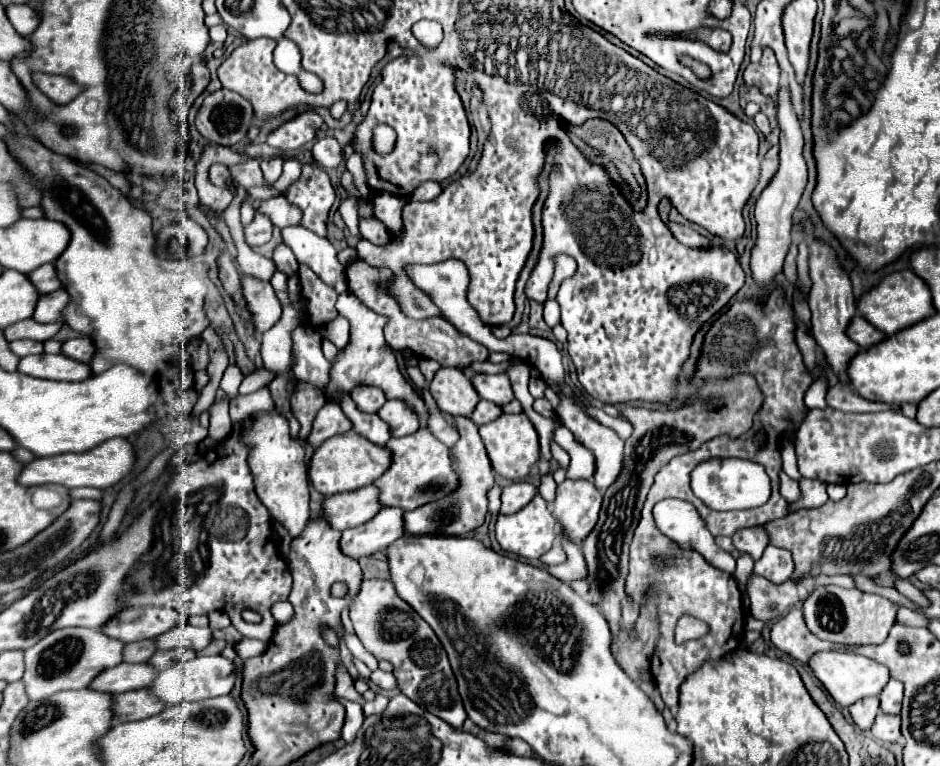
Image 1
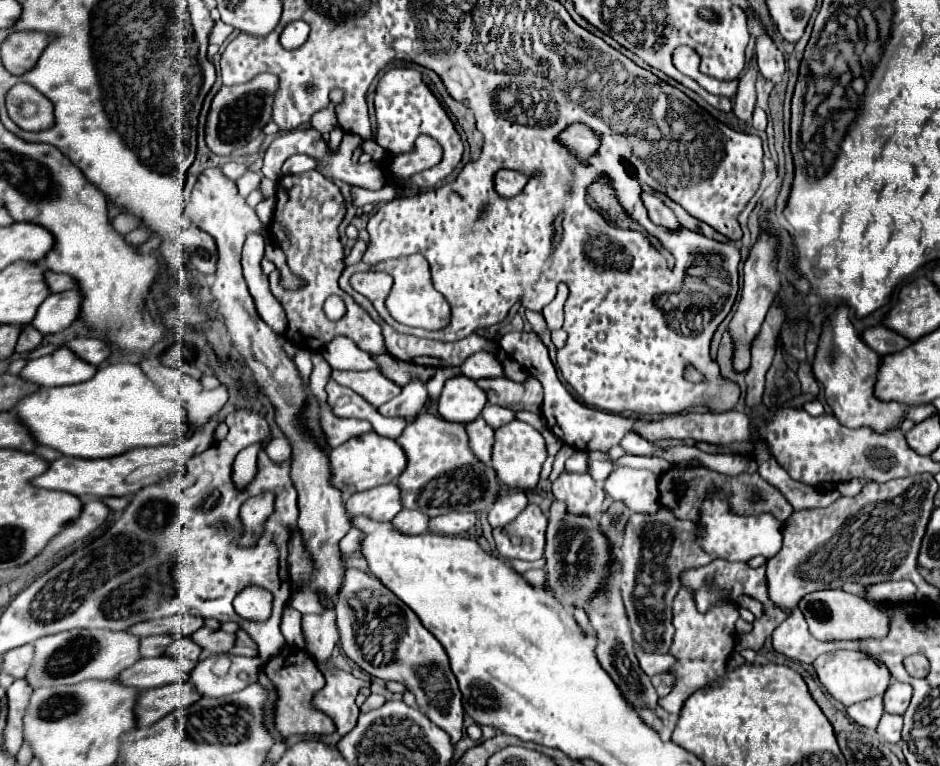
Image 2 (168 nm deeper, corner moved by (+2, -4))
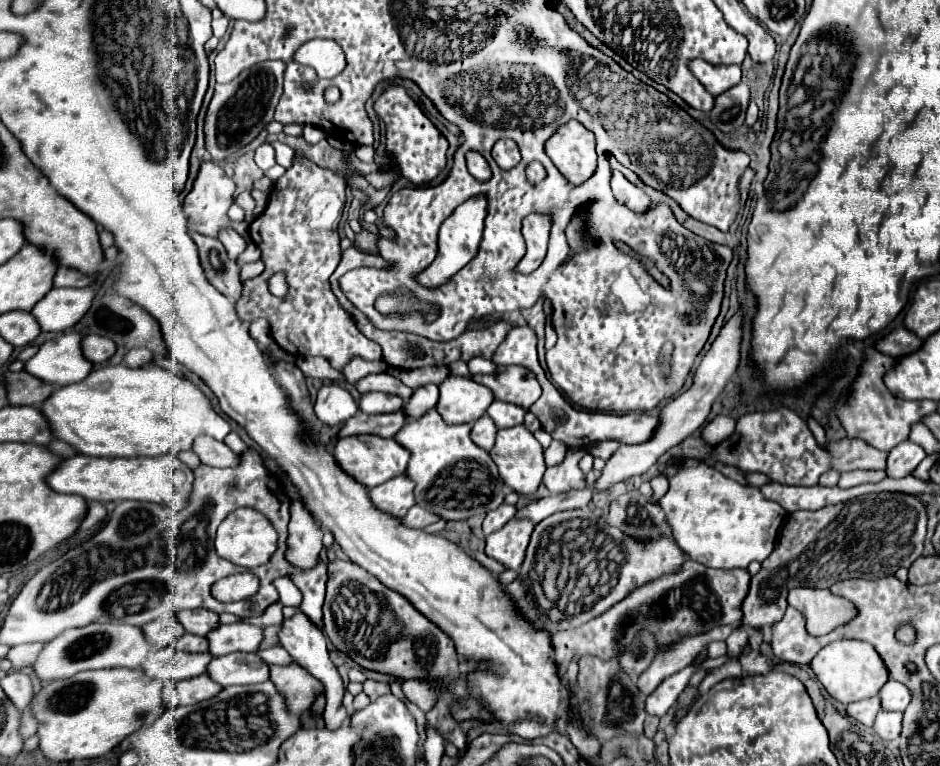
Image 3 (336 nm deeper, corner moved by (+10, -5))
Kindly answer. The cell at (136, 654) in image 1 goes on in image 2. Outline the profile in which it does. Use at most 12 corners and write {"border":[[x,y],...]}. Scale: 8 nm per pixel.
{"border":[[170,635],[142,637],[140,657],[160,657]]}

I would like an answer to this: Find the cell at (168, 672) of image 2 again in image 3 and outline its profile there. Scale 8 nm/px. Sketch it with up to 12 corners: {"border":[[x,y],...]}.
{"border":[[174,646],[152,652],[140,666],[158,680],[188,680],[214,656]]}

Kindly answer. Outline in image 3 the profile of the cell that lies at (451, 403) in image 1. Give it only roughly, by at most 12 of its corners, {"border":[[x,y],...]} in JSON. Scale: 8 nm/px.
{"border":[[470,376],[440,384],[436,410],[448,424],[472,424],[494,402]]}

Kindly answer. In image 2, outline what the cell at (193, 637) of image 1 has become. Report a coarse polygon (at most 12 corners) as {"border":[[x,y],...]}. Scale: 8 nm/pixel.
{"border":[[200,627],[190,639],[210,653],[226,653],[234,633]]}

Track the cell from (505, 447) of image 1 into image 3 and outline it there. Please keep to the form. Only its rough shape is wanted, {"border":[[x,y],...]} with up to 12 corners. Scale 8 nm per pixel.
{"border":[[524,426],[500,430],[490,450],[514,492],[536,494],[544,448]]}

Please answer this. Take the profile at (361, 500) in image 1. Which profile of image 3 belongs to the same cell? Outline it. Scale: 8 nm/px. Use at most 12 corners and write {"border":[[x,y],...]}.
{"border":[[396,476],[370,490],[380,510],[402,518],[414,504],[414,482]]}

